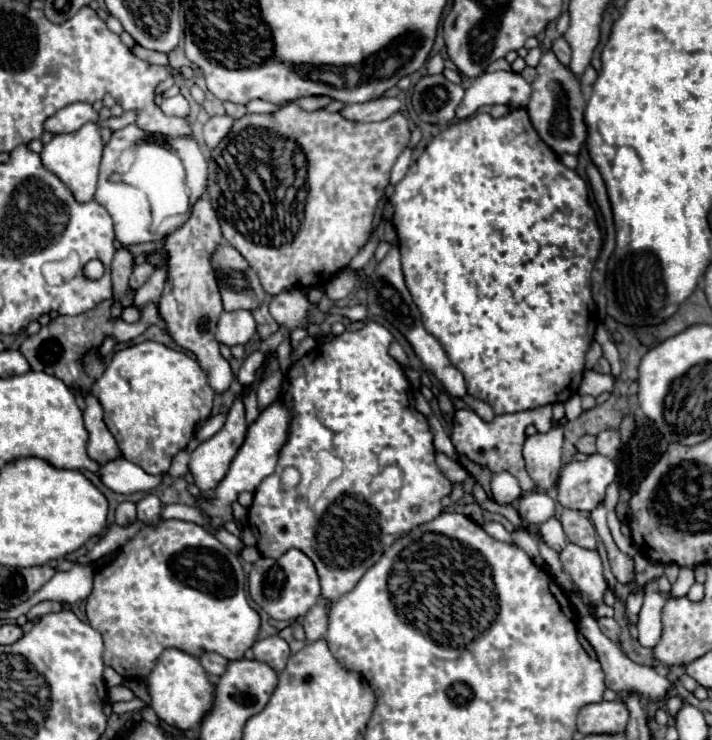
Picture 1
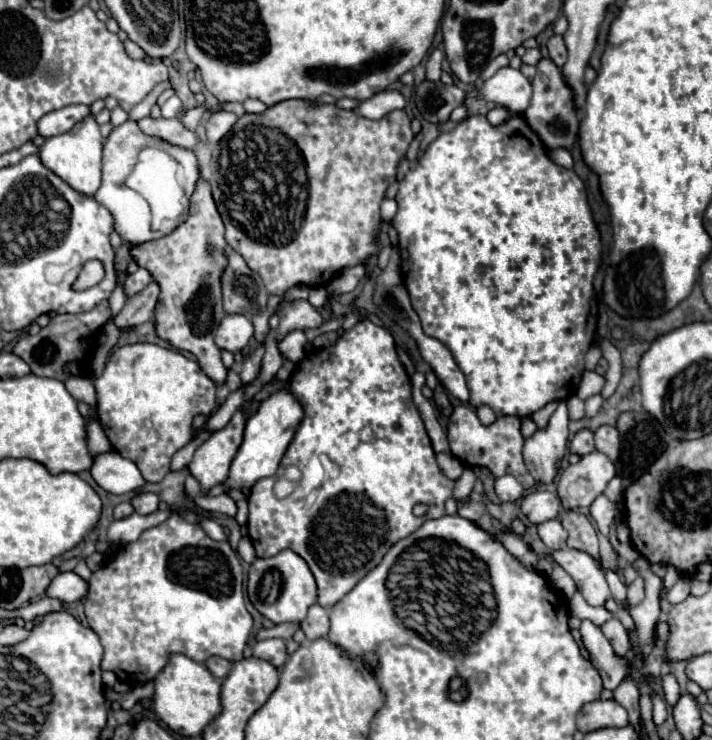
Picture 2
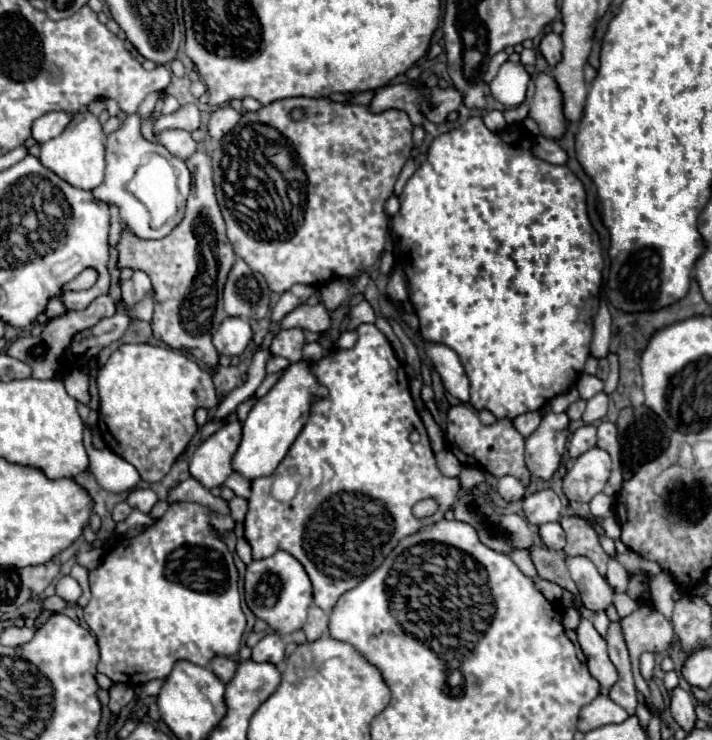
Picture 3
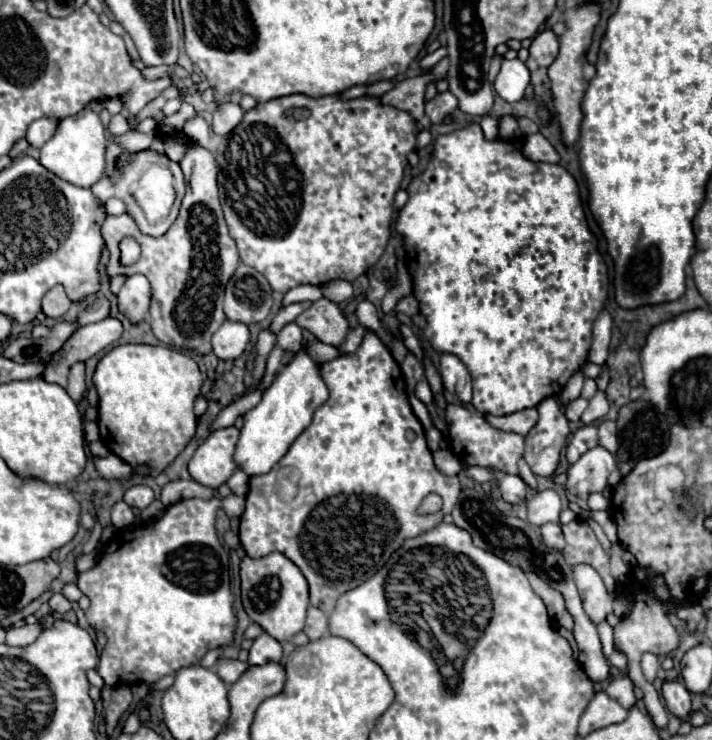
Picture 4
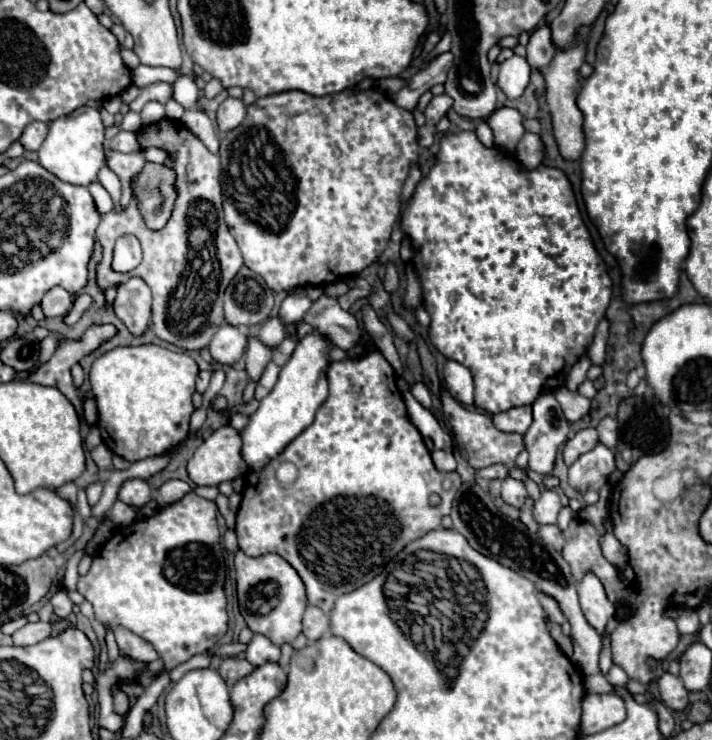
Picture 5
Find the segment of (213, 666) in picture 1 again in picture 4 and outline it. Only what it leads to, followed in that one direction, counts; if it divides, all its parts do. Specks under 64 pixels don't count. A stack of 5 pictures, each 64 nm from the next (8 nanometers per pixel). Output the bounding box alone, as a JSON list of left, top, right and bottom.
[216,658,248,684]

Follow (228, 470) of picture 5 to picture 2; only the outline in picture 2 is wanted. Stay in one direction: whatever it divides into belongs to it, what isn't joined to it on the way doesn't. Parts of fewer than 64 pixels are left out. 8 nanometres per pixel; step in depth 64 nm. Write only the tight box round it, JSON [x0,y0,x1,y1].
[188,410,246,492]

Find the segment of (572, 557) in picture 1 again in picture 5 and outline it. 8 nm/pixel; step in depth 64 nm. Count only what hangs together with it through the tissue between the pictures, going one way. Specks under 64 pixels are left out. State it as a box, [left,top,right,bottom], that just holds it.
[578,572,616,634]

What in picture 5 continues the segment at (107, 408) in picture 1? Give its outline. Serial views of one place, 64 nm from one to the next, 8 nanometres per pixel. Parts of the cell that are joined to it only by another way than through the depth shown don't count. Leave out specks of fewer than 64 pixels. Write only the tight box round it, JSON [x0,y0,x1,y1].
[90,346,198,462]

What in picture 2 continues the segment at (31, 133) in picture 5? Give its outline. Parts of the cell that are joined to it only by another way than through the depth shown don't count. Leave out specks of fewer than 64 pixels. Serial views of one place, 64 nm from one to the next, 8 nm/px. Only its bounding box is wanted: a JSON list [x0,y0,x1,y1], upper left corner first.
[38,104,90,138]

